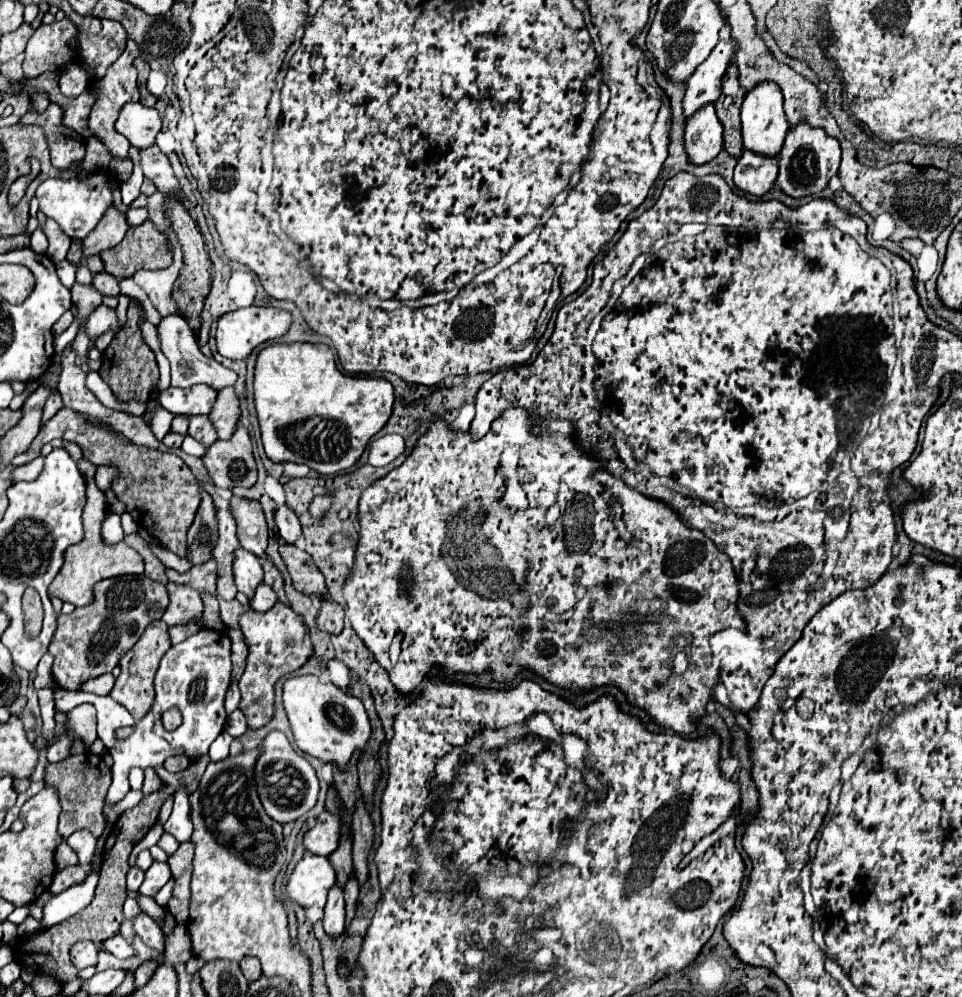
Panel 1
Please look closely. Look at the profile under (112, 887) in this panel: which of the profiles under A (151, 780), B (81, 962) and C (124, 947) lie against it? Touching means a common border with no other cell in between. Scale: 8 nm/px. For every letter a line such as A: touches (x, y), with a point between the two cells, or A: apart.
A: touches (152, 792)
B: touches (71, 948)
C: touches (109, 937)

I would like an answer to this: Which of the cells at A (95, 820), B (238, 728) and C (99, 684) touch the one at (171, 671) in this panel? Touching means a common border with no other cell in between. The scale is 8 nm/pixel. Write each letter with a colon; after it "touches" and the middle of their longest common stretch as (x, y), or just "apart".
A: touches (108, 787)
B: touches (225, 722)
C: touches (92, 693)

